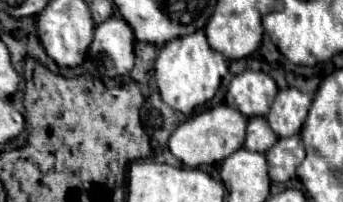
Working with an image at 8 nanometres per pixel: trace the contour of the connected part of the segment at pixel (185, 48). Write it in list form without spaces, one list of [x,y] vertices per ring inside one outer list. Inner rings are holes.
[[[203,31],[183,35],[179,39],[173,39],[167,45],[163,45],[159,49],[157,61],[155,61],[155,79],[157,79],[161,99],[171,109],[181,111],[181,113],[191,113],[195,107],[213,99],[215,91],[221,85],[223,75],[228,73],[229,67],[225,57],[209,47]]]

